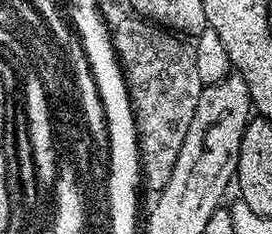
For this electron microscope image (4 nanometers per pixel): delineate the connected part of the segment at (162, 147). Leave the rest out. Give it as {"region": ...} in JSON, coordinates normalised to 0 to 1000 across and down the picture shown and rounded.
{"region":[[[485,77],[445,81],[430,120],[426,107],[412,120],[415,192],[460,316],[478,449],[504,538],[526,782],[533,799],[548,795],[563,825],[585,825],[614,791],[629,722],[643,722],[643,671],[658,671],[658,637],[673,624],[691,534],[717,487],[746,359],[732,295],[717,278],[717,209],[706,179],[684,175],[662,145],[577,111],[574,98],[551,98],[540,81]]]}

